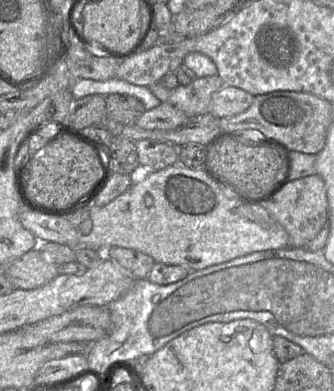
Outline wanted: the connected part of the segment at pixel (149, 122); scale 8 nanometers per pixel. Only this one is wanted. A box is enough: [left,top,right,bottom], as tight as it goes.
[135,103,189,130]

